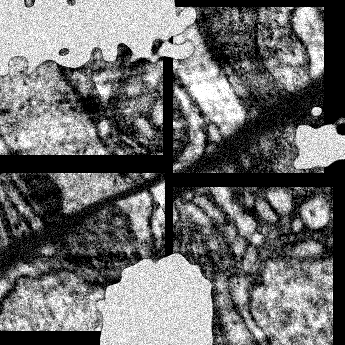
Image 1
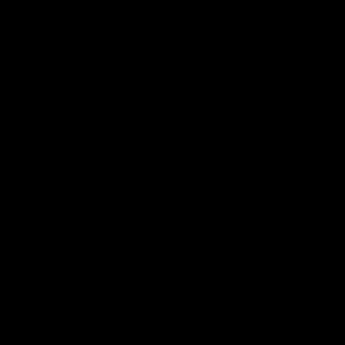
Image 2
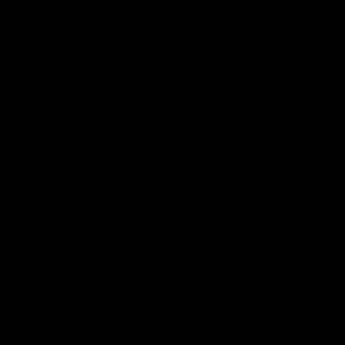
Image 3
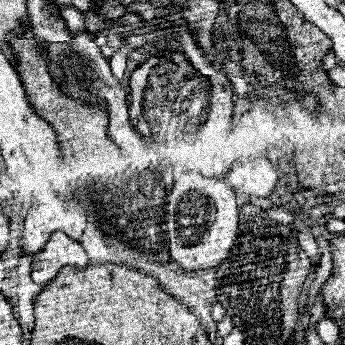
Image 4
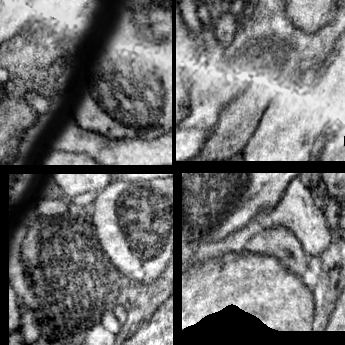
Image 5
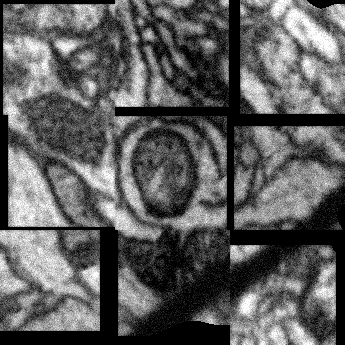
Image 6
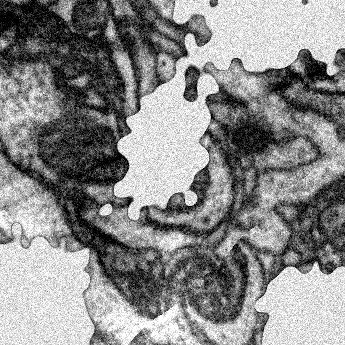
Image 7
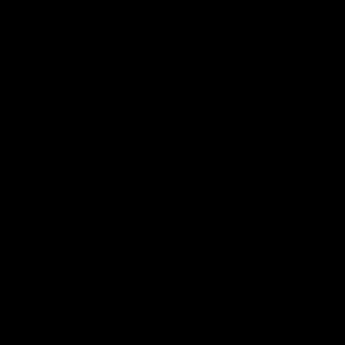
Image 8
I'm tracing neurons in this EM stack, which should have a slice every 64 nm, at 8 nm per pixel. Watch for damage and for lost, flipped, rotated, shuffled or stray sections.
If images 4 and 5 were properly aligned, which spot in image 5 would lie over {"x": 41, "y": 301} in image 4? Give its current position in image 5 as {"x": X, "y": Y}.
{"x": 305, "y": 291}

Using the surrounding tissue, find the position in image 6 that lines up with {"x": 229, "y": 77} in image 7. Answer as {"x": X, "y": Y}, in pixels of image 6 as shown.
{"x": 217, "y": 66}

